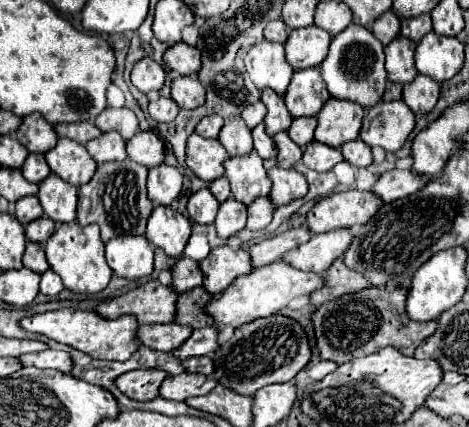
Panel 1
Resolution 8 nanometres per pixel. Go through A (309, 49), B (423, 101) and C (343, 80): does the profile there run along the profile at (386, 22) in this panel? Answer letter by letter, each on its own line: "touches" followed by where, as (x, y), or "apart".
A: apart
B: apart
C: touches (376, 37)

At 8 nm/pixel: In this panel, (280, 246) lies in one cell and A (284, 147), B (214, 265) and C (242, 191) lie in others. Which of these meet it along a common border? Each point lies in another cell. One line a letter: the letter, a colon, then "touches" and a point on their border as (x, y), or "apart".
A: apart
B: touches (250, 257)
C: apart

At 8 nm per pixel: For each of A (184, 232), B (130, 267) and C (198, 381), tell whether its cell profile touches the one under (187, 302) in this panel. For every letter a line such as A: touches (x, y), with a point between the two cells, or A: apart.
A: apart
B: apart
C: apart

